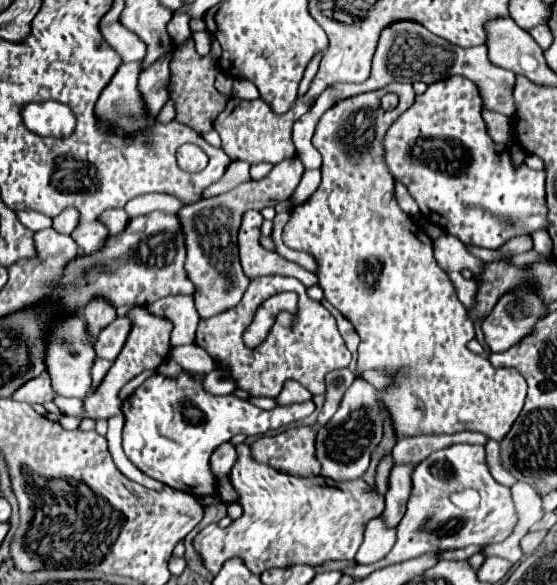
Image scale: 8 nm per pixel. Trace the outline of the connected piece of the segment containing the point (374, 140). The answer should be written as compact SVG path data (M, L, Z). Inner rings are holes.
M387 85L379 91L339 101L323 113L315 129L315 147L323 155L323 179L311 199L293 209L283 229L283 243L311 253L317 259L317 277L325 299L355 325L361 337L357 359L359 373L373 367L399 369L397 385L383 393L383 403L393 415L397 437L469 429L503 441L523 409L527 383L515 369L493 369L487 357L467 349L467 343L475 337L473 321L457 299L451 279L447 279L447 273L435 263L433 243L425 229L397 205L393 193L395 179L383 163L383 137L391 123L413 105L413 97L411 85ZM387 93L397 93L399 97L397 107L391 111L379 105L379 99Z

